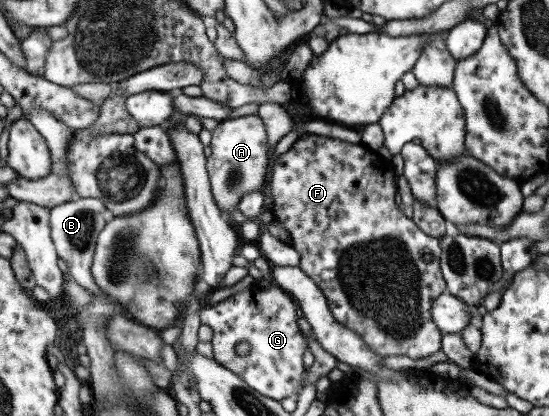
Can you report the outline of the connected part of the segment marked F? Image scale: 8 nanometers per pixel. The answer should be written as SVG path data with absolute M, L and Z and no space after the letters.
M300 133L270 168L272 217L289 232L290 246L299 254L298 268L321 289L335 321L357 334L380 357L407 355L419 360L439 352L442 334L433 325L429 308L446 289L439 269L440 247L438 238L423 233L395 205L399 165L364 145Z

